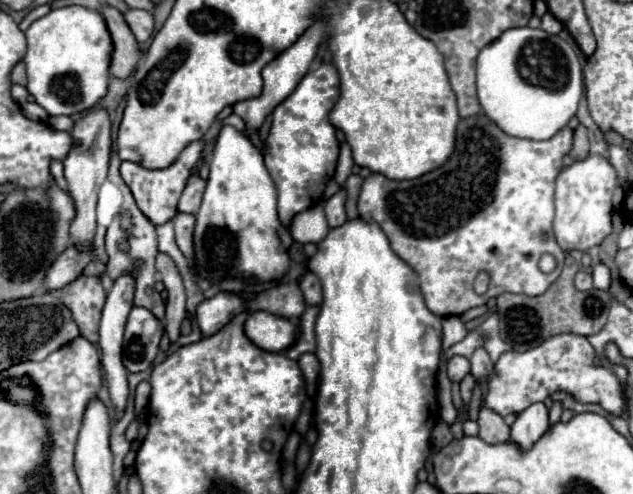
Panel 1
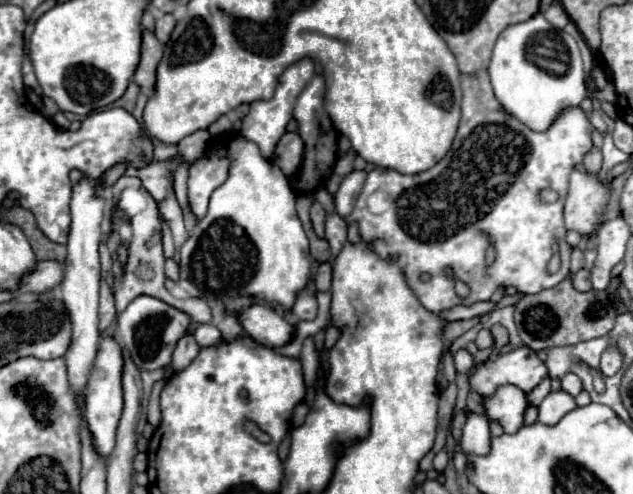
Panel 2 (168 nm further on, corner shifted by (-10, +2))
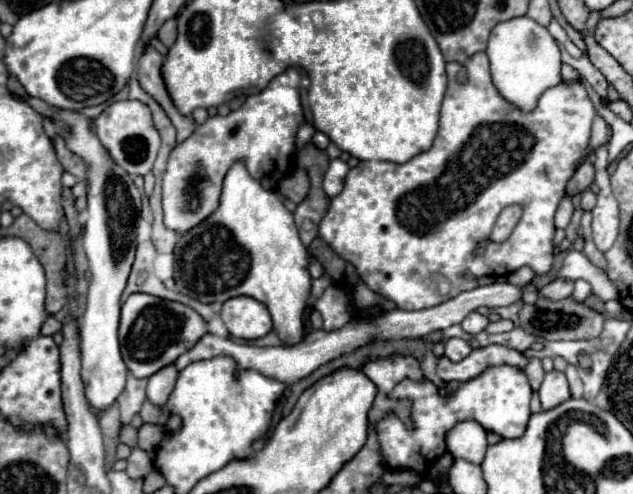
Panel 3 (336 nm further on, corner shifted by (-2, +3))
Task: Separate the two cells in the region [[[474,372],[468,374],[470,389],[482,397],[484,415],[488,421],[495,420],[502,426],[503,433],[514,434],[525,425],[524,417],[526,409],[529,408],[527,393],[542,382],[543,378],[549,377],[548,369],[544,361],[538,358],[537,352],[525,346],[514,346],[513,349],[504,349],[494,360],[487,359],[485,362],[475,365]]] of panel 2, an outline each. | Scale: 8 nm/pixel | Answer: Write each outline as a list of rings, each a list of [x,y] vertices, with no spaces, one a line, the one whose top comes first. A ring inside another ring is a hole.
[[[514,346],[513,349],[504,349],[494,360],[487,359],[485,362],[475,365],[474,372],[468,374],[470,389],[480,396],[492,396],[503,384],[514,384],[529,393],[535,386],[542,382],[543,378],[549,377],[548,369],[544,361],[538,358],[537,352],[525,346]]]
[[[503,384],[492,396],[482,397],[482,407],[488,421],[495,420],[502,426],[503,433],[514,434],[525,425],[528,396],[514,384]]]

